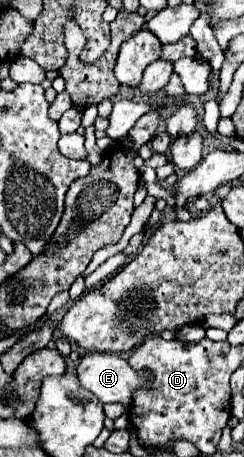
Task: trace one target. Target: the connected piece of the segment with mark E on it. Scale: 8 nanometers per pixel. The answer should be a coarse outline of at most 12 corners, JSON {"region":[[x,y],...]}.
{"region":[[85,353],[77,377],[101,403],[122,403],[151,381],[113,353]]}

